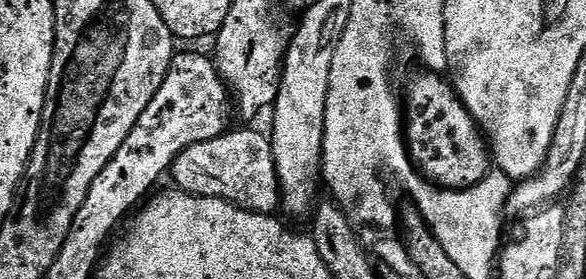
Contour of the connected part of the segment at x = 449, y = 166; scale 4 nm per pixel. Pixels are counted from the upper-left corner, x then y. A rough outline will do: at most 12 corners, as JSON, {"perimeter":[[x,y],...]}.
{"perimeter":[[447,77],[408,82],[408,153],[429,183],[477,186],[490,147]]}

